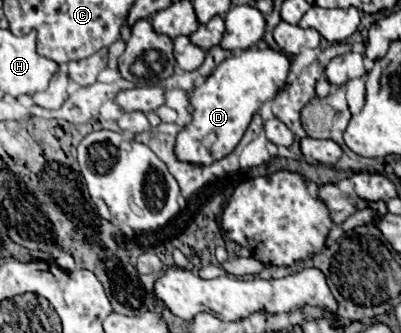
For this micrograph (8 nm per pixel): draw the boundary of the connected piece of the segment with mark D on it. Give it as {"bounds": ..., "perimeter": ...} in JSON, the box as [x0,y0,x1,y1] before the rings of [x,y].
{"bounds":[176,49,290,165],"perimeter":[[[246,49],[224,59],[206,81],[190,93],[194,119],[176,137],[176,155],[180,161],[208,165],[214,163],[238,145],[252,115],[262,103],[274,99],[278,89],[290,75],[290,59],[276,49]]]}

